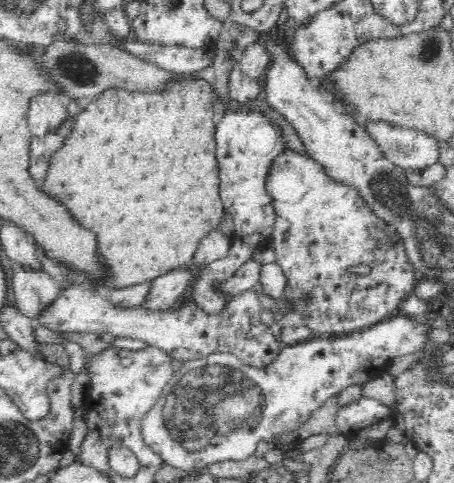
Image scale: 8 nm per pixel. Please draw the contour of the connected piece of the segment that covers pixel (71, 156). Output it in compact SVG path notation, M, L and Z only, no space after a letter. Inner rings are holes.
M194 73L172 75L153 89L112 85L94 96L77 117L66 144L53 154L44 182L44 191L58 196L82 224L98 232L104 259L113 272L113 280L103 285L107 292L186 267L186 263L193 260L201 239L220 224L225 213L216 156L214 85Z

